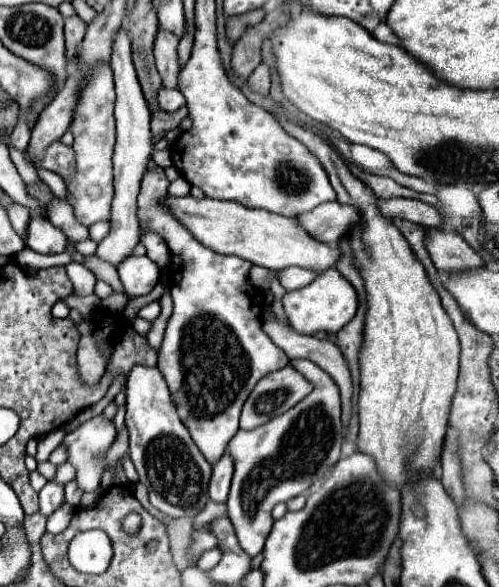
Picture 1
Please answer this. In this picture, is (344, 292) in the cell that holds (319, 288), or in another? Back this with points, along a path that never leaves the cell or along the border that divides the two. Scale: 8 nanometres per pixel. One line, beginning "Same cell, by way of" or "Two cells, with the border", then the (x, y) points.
Same cell, by way of (332, 291)

